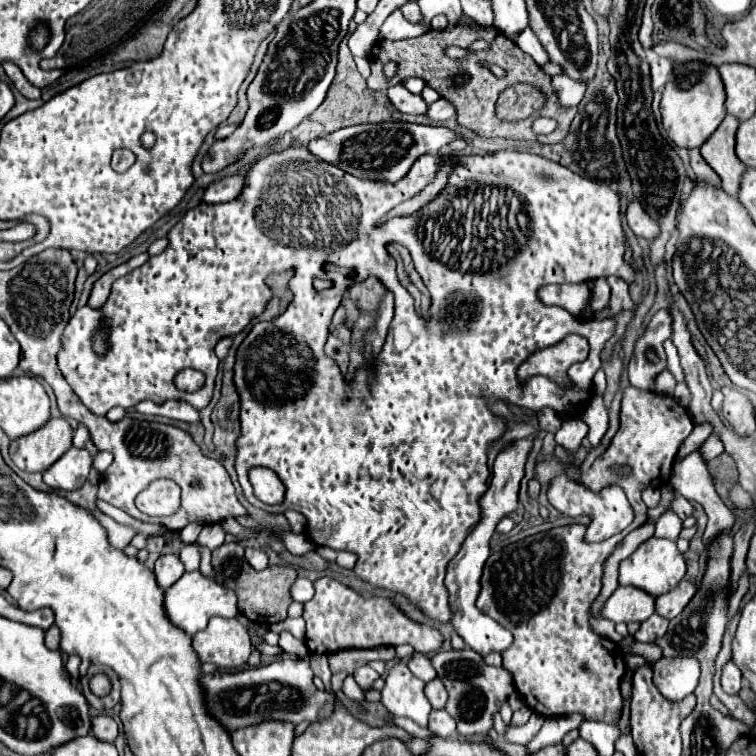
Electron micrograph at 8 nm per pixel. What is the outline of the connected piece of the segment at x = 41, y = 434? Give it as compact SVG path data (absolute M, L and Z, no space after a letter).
M52 418L36 432L10 444L10 458L20 470L44 472L72 448L74 430L68 420Z

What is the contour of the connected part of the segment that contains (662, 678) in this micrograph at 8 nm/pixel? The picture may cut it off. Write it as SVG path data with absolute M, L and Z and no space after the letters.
M660 658L654 666L654 684L668 700L682 700L694 692L700 678L700 664L696 658Z

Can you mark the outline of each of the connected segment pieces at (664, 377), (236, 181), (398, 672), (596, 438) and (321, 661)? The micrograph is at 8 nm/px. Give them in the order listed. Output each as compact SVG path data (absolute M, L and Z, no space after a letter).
M664 370L662 374L656 376L656 380L654 380L656 394L674 394L674 388L676 388L676 380L668 370Z
M238 174L238 176L230 176L230 178L222 178L218 182L214 182L212 186L206 188L204 192L204 202L210 202L210 204L218 204L218 202L230 202L234 198L238 198L242 194L246 186L246 176L244 174Z
M396 664L386 676L386 684L382 688L382 704L392 716L404 716L422 724L426 728L430 702L424 696L424 682L418 680L406 664Z
M592 396L580 419L590 428L588 440L596 446L609 426L608 409L602 404L602 396Z
M311 654L310 666L315 676L320 677L325 685L325 690L332 692L331 677L332 673L329 668L328 655L326 654Z

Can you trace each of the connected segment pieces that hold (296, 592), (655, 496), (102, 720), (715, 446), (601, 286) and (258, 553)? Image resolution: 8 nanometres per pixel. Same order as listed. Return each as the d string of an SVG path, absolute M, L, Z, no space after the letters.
M296 580L294 582L294 586L292 586L292 598L296 602L306 604L312 596L314 596L314 586L312 586L310 580Z
M646 488L646 490L642 492L642 500L644 500L644 504L646 504L648 508L656 508L658 502L660 502L660 490L658 490L658 488Z
M98 714L98 716L92 718L92 734L94 734L98 740L114 742L116 736L118 736L118 726L116 726L116 722L114 722L112 716Z
M712 434L712 436L702 444L700 452L704 454L706 460L712 460L712 458L716 458L718 454L722 454L722 452L724 452L724 444L722 444L722 440L718 438L718 434Z
M596 280L594 298L596 298L596 300L592 300L592 310L594 312L602 312L602 310L608 308L608 304L610 304L610 286L606 284L606 280Z
M246 548L244 556L246 556L248 564L252 568L256 568L256 570L264 570L268 566L268 556L262 550L258 550L258 548Z

